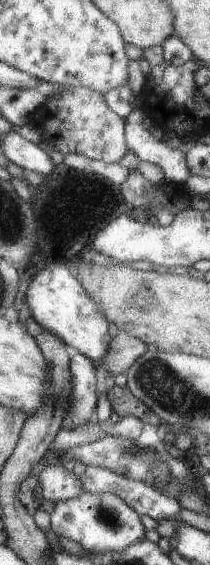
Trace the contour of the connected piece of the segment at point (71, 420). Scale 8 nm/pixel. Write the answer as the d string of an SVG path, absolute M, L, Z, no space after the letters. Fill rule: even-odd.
M73 351L71 356L71 374L74 402L63 421L63 429L74 431L95 418L98 406L98 376L95 363L77 351Z

